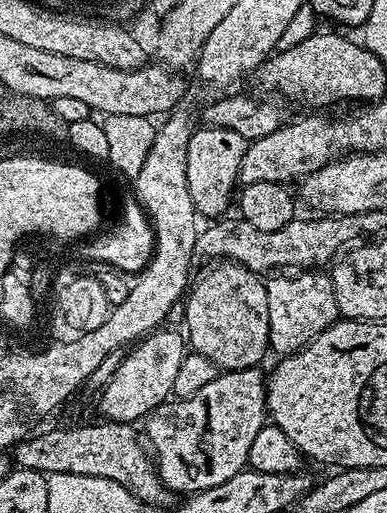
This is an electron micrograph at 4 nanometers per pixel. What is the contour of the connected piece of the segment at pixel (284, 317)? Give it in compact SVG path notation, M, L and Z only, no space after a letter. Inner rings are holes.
M300 271L295 275L272 275L267 278L266 303L270 311L268 344L276 355L287 355L305 349L322 331L341 320L332 279L324 271Z

